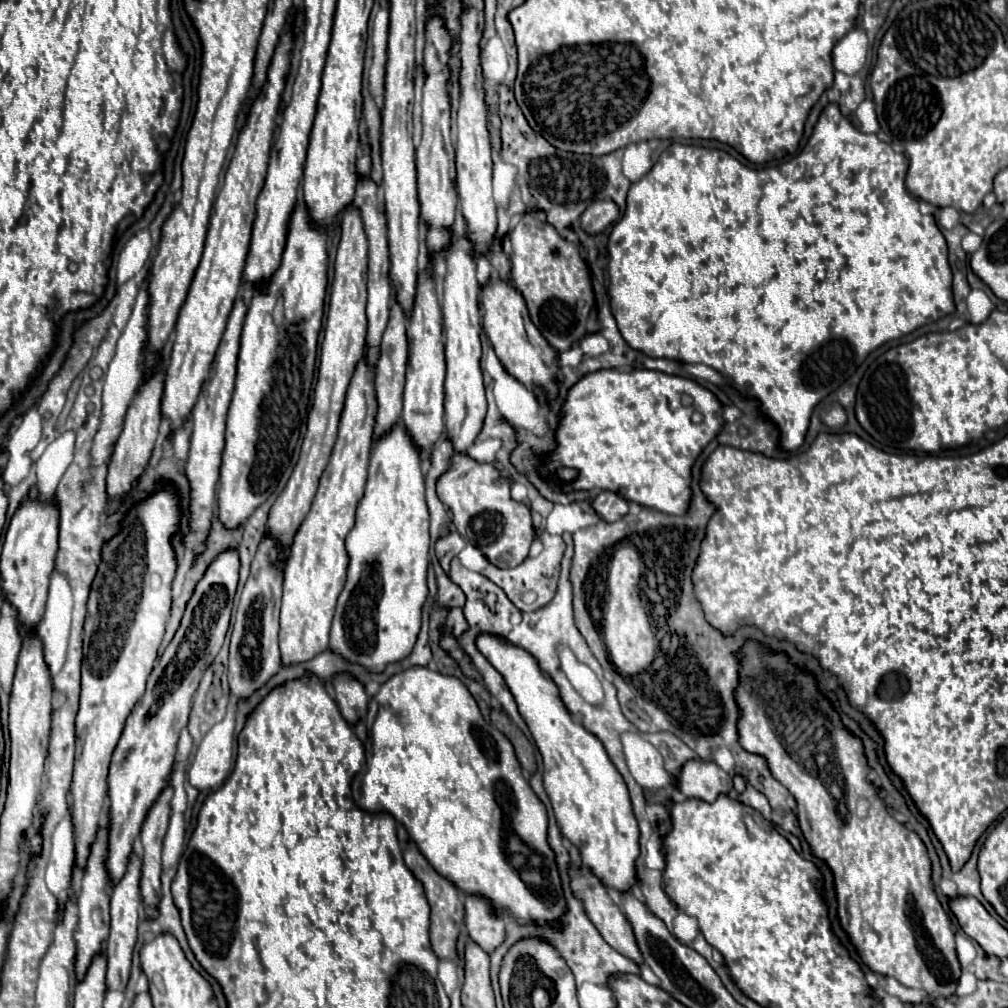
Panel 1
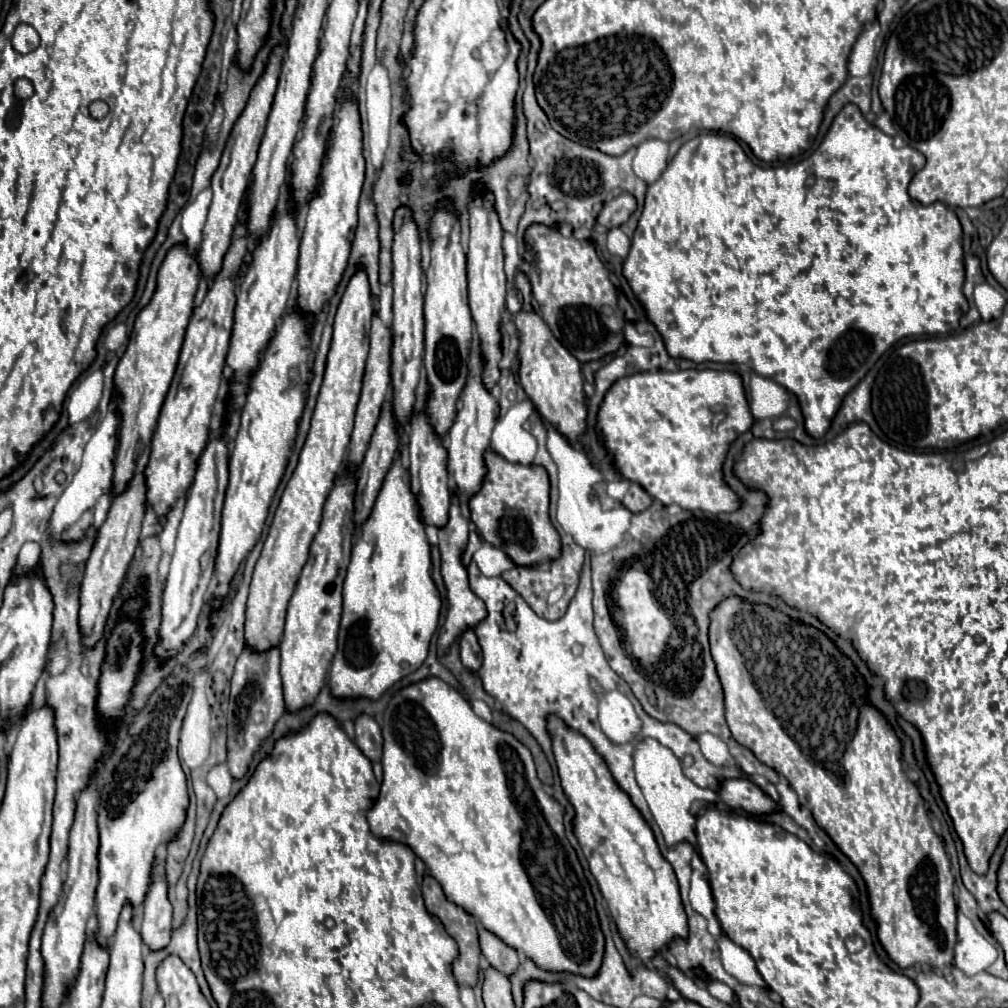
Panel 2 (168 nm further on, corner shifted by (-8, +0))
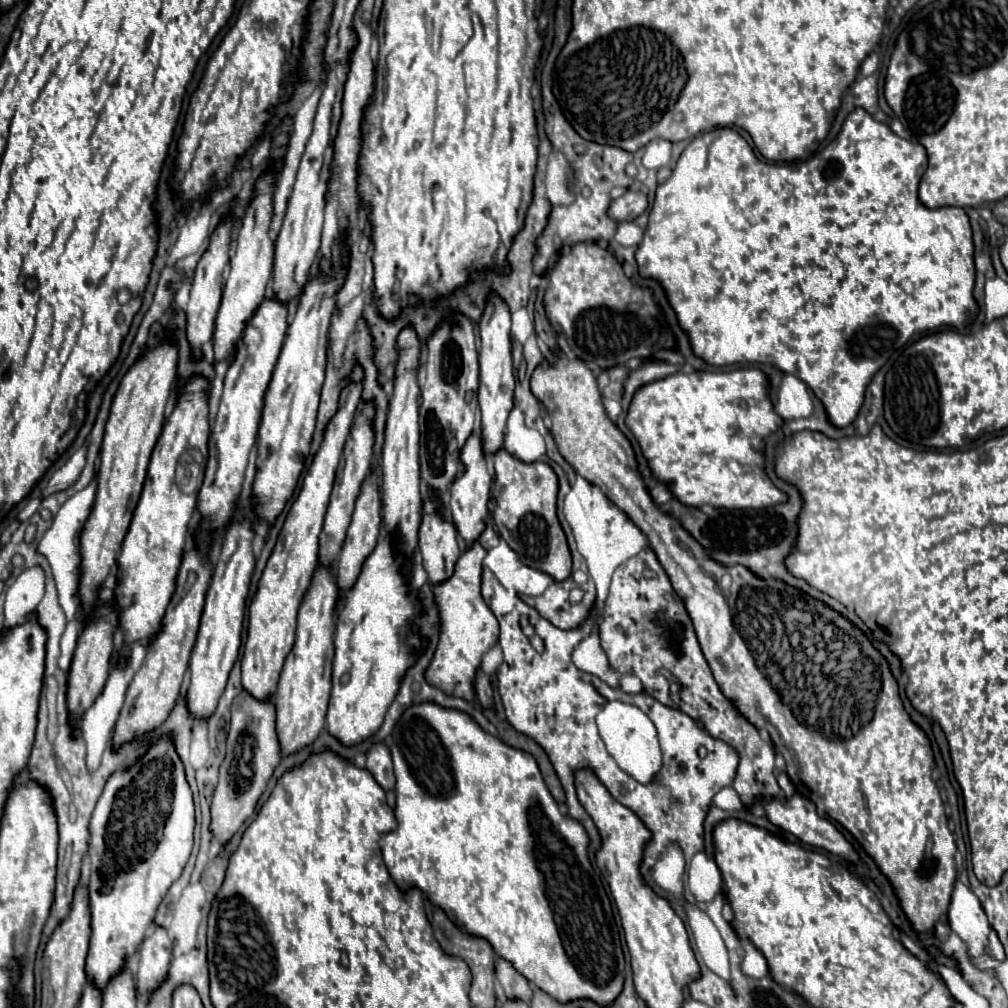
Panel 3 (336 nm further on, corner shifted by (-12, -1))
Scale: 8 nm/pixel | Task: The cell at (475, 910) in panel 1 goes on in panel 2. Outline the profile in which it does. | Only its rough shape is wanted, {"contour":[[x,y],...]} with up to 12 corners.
{"contour":[[479,930],[481,952],[493,968],[511,974],[519,964],[515,948],[499,936]]}

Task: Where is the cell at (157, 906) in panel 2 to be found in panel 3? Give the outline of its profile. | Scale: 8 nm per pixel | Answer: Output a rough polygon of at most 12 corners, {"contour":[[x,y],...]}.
{"contour":[[165,929],[139,947],[135,987],[151,995],[169,977],[171,939]]}

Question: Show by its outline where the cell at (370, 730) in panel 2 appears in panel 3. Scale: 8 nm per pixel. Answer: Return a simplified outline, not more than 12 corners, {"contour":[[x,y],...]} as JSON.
{"contour":[[373,745],[367,771],[385,791],[395,789],[387,745]]}

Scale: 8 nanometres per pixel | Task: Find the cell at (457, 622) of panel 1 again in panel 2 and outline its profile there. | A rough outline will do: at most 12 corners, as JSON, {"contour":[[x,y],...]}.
{"contour":[[473,628],[459,638],[463,666],[477,674],[481,646]]}

